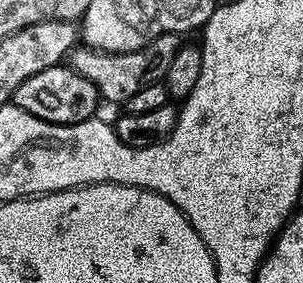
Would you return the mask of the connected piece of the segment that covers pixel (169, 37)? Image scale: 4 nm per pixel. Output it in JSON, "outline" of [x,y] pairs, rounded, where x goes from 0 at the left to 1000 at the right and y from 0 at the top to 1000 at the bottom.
{"outline":[[[554,113],[455,184],[333,184],[323,170],[254,163],[234,187],[234,237],[323,311],[337,357],[409,371],[436,339],[459,332],[472,304],[541,286],[554,237],[601,159],[604,141],[587,117]]]}

